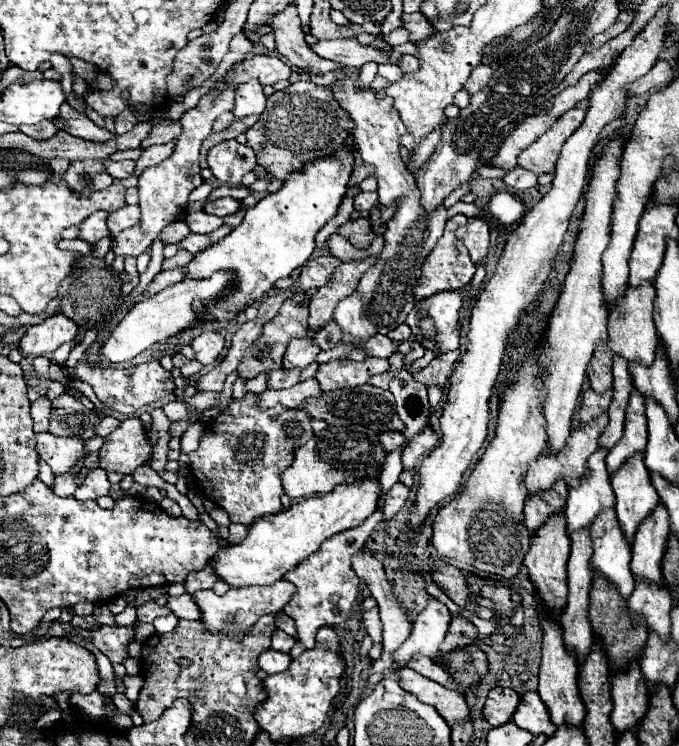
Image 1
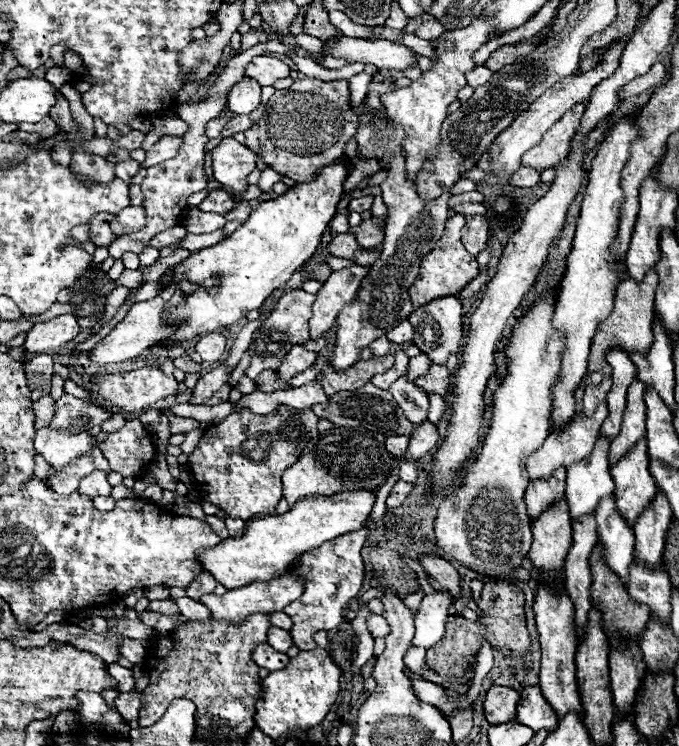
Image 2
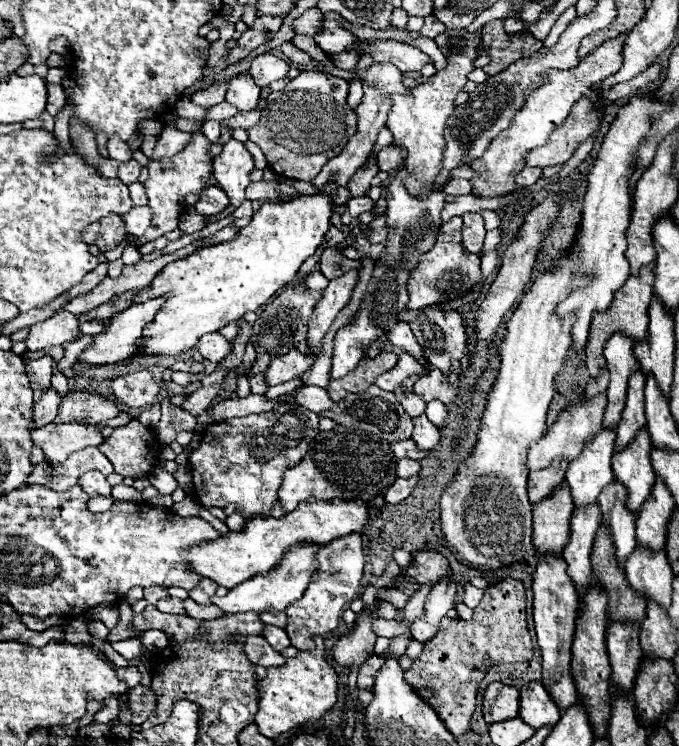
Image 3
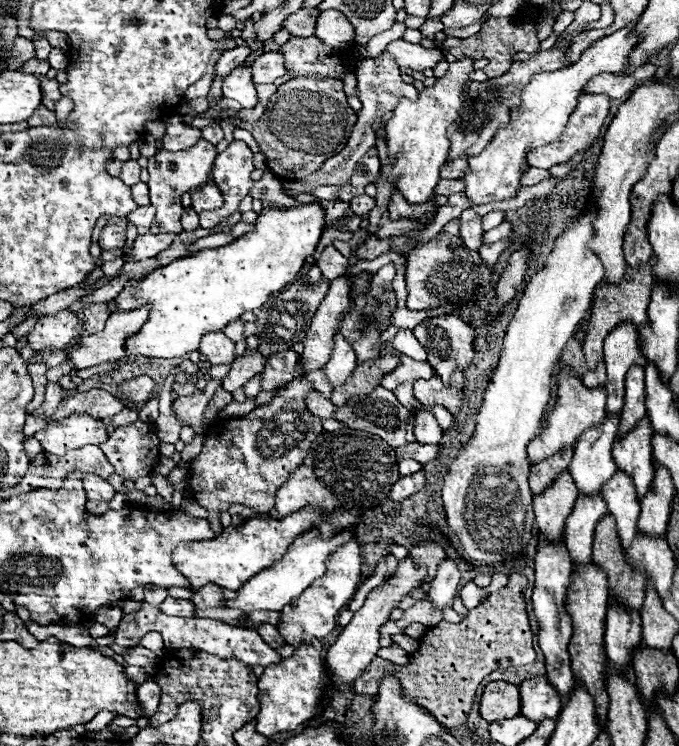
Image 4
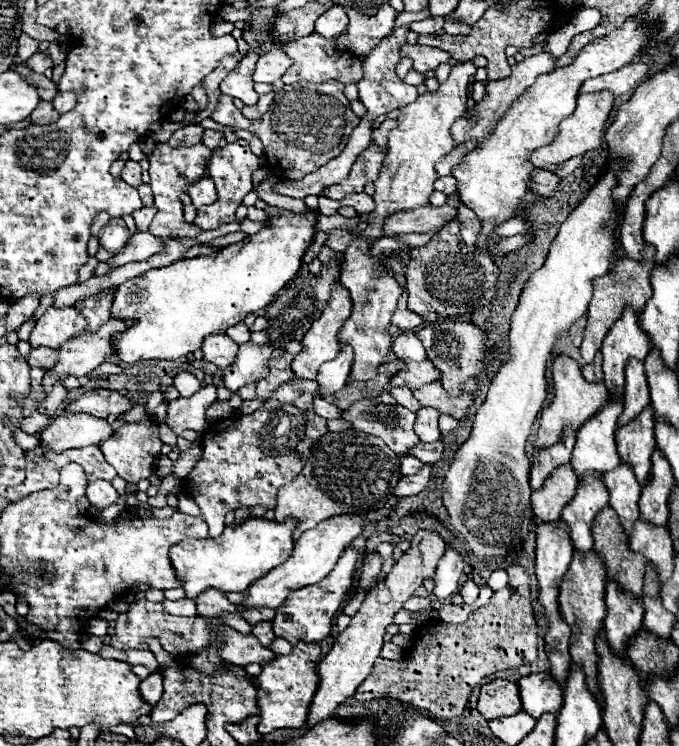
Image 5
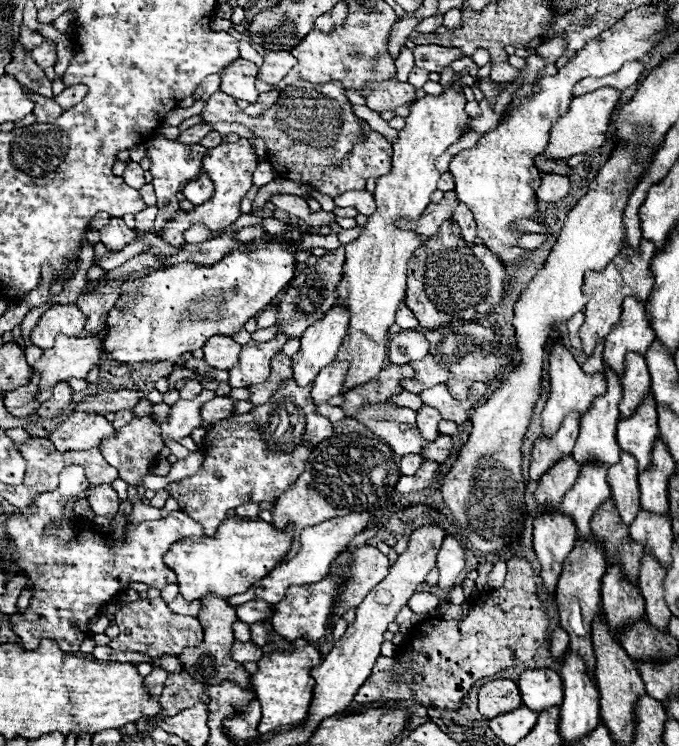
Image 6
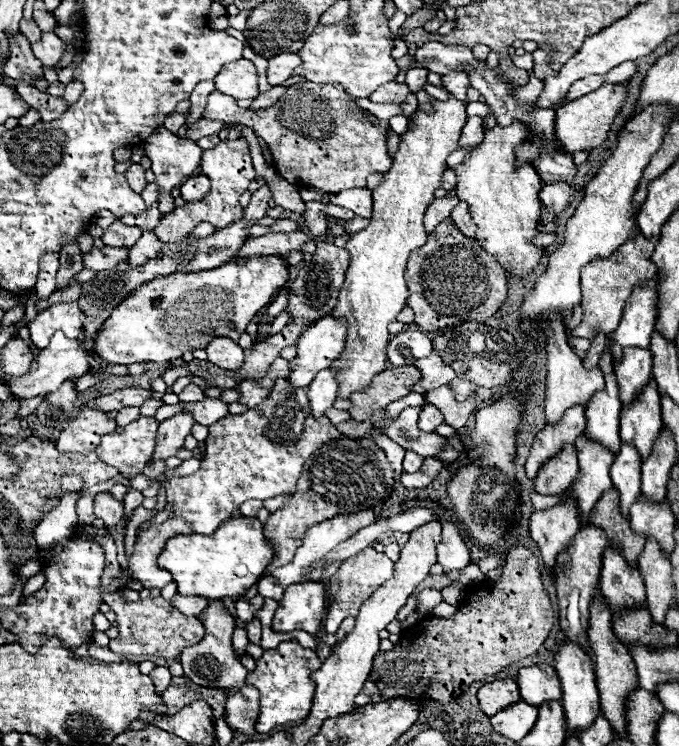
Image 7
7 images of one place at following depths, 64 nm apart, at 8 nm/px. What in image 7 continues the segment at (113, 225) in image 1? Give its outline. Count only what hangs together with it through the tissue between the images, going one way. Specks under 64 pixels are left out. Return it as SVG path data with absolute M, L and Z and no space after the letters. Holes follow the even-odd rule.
M150 206L146 212L136 216L136 226L142 230L154 230L160 224L160 218L162 218L162 214L160 214L158 206Z

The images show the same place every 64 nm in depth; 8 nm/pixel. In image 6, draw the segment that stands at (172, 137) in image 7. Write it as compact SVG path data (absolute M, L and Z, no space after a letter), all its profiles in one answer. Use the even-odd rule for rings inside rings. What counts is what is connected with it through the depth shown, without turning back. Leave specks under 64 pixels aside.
M157 134L151 138L146 146L146 156L152 160L150 172L154 176L152 184L156 188L156 206L158 206L158 218L154 222L152 232L160 232L162 226L180 210L178 208L178 198L176 192L180 192L190 180L198 178L202 172L202 156L204 156L206 148L196 144L196 146L189 146L178 142L177 140L166 139L162 134Z

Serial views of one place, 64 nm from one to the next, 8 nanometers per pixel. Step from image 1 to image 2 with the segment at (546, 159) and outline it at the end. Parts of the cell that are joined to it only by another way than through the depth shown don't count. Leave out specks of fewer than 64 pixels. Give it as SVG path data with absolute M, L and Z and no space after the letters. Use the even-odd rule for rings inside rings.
M582 102L572 106L572 110L568 110L568 114L564 114L564 118L544 134L542 142L522 156L522 164L536 170L558 166L570 154L572 138L580 132L584 108Z

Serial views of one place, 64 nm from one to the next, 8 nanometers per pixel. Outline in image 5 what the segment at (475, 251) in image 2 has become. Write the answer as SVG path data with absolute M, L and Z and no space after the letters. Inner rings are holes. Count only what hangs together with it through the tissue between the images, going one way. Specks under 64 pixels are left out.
M462 204L462 206L458 208L456 220L458 220L458 224L460 224L462 240L464 240L468 246L474 246L476 236L478 236L478 232L480 232L480 220L476 218L476 214Z

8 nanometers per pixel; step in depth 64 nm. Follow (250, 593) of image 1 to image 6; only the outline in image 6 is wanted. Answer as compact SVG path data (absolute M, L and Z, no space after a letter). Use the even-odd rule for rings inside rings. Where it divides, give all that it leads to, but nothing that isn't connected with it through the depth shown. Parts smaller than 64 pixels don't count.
M364 512L364 514L348 514L348 516L340 516L340 518L330 518L326 522L316 524L316 526L304 528L300 534L302 546L300 546L298 554L290 562L276 566L268 576L264 576L262 580L258 580L254 584L256 598L266 600L270 604L278 604L284 598L288 586L292 586L292 584L298 584L298 586L314 584L314 582L320 582L322 578L326 578L328 568L330 568L328 564L332 564L336 560L336 556L346 548L350 538L354 534L362 532L368 526L368 522L370 522L370 512Z

